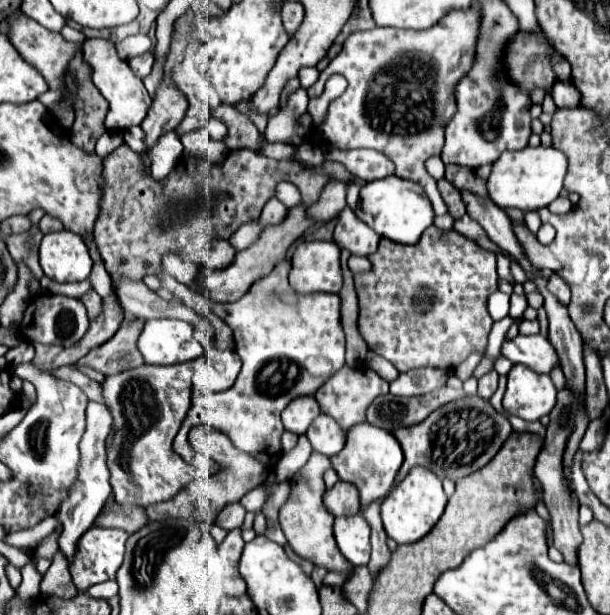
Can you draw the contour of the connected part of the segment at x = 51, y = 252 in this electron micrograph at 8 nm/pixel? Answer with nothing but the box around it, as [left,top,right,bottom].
[39,231,93,283]

